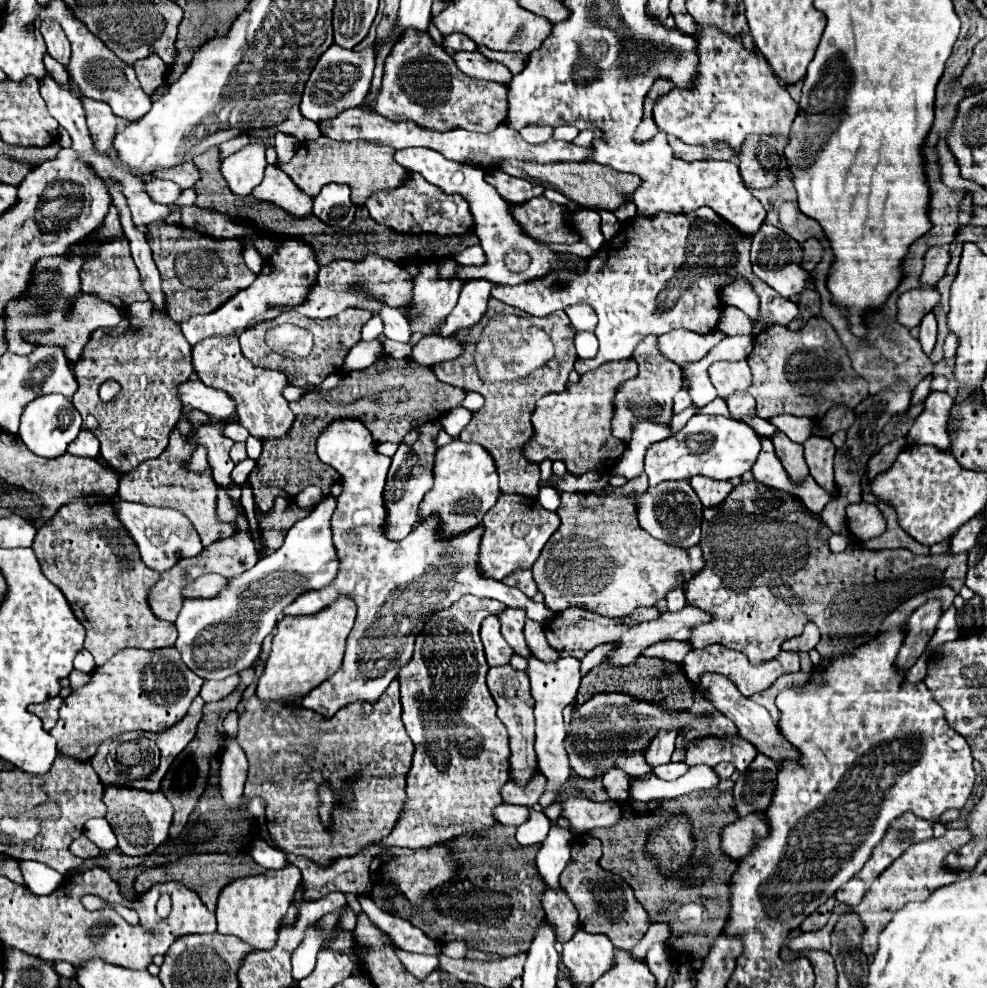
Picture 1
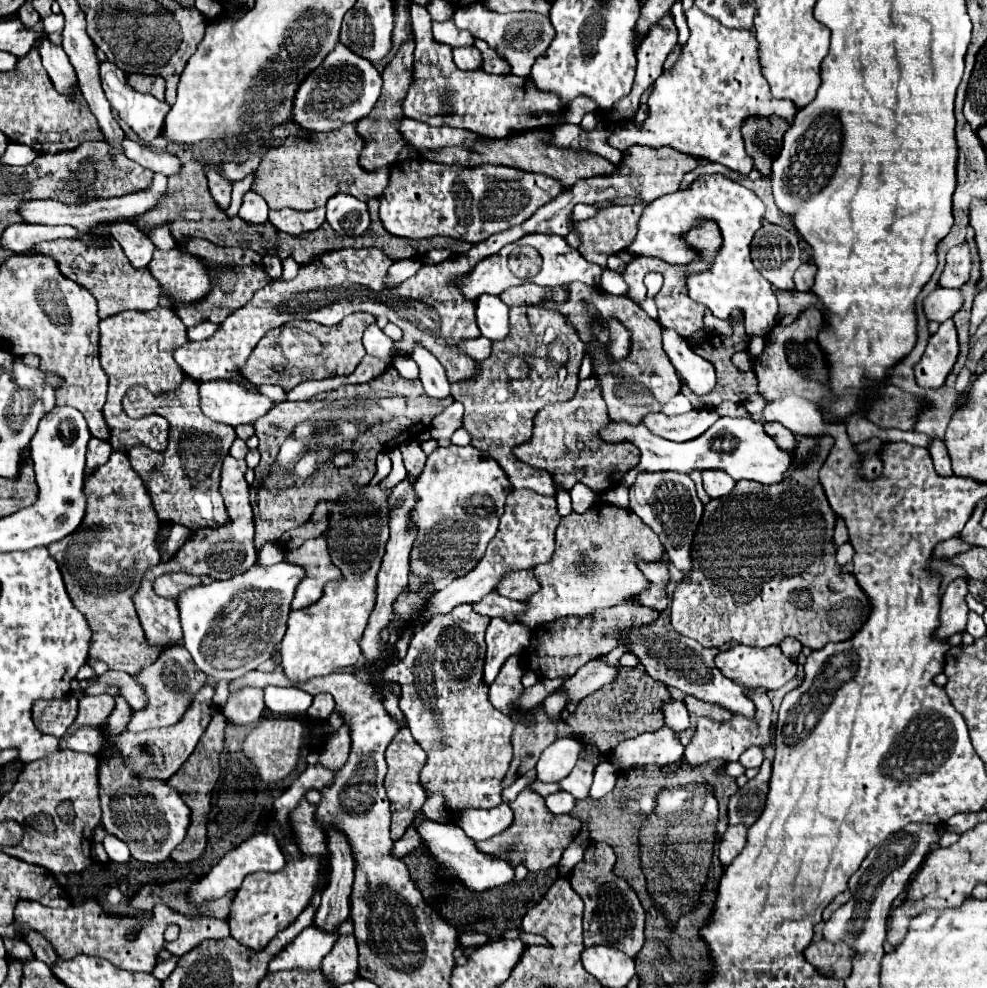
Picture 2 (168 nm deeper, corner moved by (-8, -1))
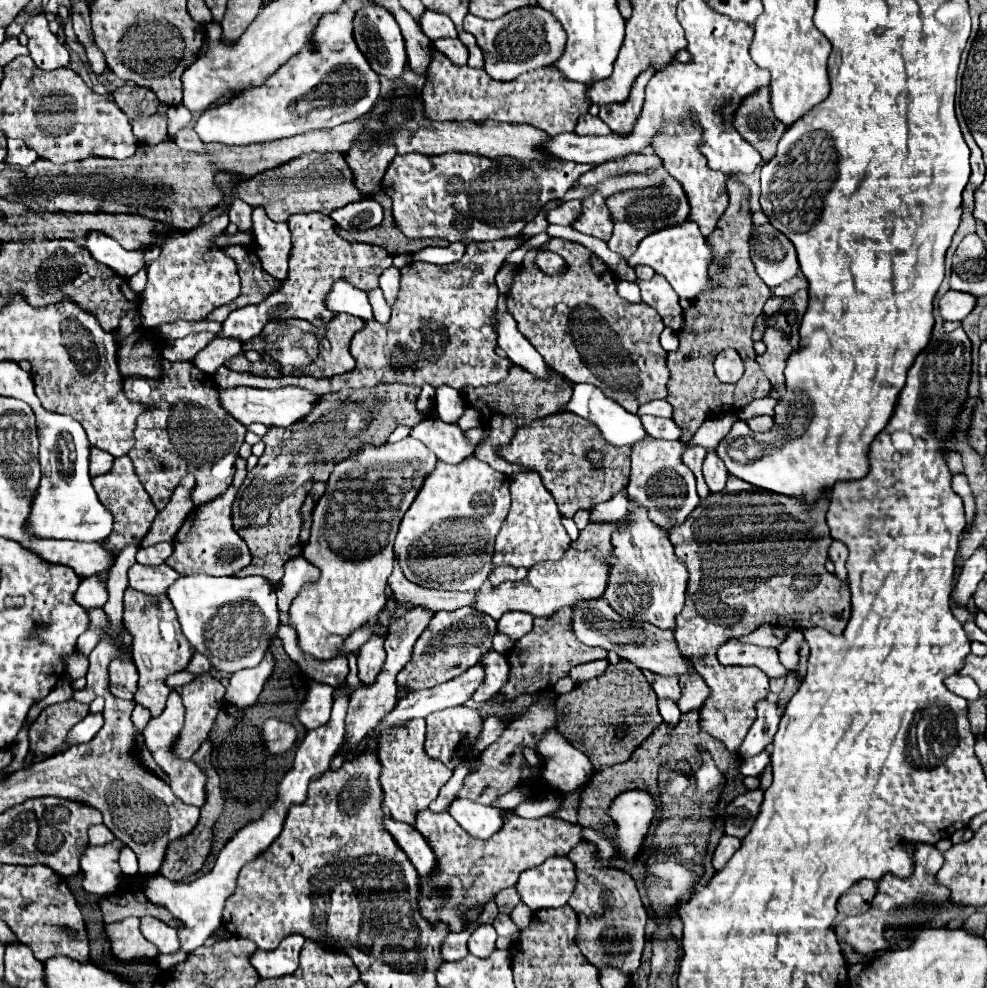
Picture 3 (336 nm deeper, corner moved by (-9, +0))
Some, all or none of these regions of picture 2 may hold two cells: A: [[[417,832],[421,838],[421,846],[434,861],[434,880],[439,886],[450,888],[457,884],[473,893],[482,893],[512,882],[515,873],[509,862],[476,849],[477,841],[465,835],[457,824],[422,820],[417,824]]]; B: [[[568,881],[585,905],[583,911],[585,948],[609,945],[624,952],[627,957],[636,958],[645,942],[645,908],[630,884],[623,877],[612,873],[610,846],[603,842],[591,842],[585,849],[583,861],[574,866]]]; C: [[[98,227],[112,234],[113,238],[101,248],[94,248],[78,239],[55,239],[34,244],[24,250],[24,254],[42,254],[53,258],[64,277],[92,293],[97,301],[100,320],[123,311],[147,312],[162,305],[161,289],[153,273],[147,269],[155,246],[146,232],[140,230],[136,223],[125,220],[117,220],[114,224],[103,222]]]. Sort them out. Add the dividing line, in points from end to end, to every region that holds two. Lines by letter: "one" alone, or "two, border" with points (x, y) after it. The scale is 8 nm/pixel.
A: one
B: one
C: two, border (113, 239), (123, 250), (131, 264), (136, 268), (146, 268)

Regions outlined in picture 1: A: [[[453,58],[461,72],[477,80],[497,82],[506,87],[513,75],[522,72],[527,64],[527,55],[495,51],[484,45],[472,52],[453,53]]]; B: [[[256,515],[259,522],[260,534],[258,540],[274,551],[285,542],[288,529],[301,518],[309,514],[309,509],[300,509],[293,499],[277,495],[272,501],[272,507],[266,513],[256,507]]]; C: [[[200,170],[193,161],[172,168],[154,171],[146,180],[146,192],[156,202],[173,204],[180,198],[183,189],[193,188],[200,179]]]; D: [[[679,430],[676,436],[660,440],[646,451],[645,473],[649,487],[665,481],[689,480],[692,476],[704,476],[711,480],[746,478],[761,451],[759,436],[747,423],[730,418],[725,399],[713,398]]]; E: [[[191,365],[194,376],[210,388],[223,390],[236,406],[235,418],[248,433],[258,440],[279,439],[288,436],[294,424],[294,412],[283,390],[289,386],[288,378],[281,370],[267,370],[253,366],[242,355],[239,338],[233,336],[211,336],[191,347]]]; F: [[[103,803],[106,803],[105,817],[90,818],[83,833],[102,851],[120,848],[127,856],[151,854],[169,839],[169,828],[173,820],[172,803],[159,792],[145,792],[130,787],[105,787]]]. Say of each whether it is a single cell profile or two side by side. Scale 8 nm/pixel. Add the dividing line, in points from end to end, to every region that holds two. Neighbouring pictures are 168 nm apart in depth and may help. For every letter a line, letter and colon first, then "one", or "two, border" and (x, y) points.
A: two, border (477, 50), (487, 58), (503, 63), (513, 74)
B: one
C: two, border (152, 177), (169, 179), (183, 188)
D: two, border (697, 411), (703, 414), (718, 414), (728, 417)
E: one
F: two, border (105, 816), (115, 835), (117, 847)

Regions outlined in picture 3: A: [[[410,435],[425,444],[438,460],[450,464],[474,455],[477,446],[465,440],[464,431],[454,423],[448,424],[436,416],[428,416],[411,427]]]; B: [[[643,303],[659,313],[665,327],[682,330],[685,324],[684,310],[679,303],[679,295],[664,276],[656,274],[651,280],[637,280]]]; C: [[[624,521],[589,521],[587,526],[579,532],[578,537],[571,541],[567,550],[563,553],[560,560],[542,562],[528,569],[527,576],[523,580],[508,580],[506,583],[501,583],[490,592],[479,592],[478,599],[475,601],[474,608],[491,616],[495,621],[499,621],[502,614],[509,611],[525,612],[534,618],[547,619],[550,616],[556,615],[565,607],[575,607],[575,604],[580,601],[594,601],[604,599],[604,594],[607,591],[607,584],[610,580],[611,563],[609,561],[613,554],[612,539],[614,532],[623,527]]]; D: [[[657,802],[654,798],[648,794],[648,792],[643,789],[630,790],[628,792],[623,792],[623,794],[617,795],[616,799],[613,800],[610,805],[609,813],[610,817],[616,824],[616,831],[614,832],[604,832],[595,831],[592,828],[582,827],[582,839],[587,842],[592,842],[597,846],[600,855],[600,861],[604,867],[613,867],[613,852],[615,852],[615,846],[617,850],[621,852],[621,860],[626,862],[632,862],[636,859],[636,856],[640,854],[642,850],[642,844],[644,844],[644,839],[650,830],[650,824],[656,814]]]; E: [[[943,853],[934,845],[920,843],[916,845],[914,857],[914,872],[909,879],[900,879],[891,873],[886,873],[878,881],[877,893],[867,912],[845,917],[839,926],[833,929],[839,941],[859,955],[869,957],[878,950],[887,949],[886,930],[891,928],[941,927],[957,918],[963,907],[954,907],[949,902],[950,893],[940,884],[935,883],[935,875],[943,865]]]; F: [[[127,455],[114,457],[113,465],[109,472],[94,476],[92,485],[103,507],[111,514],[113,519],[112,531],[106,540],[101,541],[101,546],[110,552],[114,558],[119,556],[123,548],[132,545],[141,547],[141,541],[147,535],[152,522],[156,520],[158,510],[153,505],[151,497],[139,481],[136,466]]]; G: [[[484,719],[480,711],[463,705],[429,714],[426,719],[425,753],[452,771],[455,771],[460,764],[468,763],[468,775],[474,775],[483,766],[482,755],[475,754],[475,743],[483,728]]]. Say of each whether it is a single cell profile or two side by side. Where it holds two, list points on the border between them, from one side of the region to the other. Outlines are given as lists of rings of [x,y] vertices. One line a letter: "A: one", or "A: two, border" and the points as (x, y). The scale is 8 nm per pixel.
A: one
B: one
C: one
D: one
E: one
F: one
G: one

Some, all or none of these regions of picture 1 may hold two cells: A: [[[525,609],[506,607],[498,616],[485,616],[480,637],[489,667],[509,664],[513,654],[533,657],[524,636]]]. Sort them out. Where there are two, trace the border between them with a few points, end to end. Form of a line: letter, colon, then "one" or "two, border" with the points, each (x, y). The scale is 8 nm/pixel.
A: two, border (497, 616), (500, 624), (500, 633), (514, 653)

